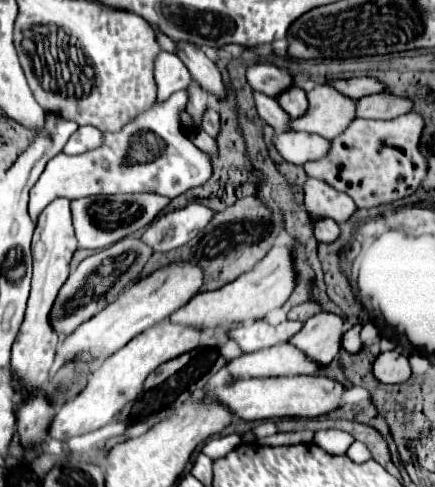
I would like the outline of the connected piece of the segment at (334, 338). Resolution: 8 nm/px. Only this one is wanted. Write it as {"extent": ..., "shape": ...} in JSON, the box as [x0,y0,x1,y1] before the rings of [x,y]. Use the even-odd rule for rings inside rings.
{"extent":[287,313,345,365],"shape":[[[317,313],[307,319],[299,333],[295,333],[287,343],[303,351],[317,365],[329,365],[341,345],[341,335],[345,331],[345,323],[341,317],[333,313]]]}

